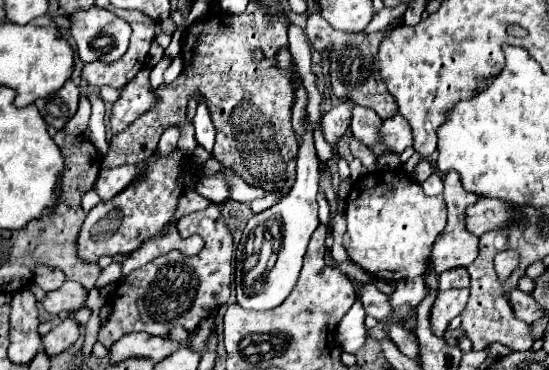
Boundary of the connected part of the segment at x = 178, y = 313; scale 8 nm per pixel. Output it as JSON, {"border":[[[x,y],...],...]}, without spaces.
{"border":[[[210,204],[204,210],[192,212],[178,220],[178,232],[182,238],[200,234],[204,238],[204,248],[196,256],[182,256],[180,250],[172,250],[164,256],[154,258],[138,270],[132,270],[114,286],[108,302],[112,314],[98,332],[98,342],[110,348],[120,336],[128,332],[148,332],[152,336],[168,338],[174,326],[182,326],[186,332],[196,334],[200,322],[210,316],[212,310],[224,306],[230,298],[230,276],[232,276],[232,254],[234,254],[234,236],[218,210],[216,204]]]}

